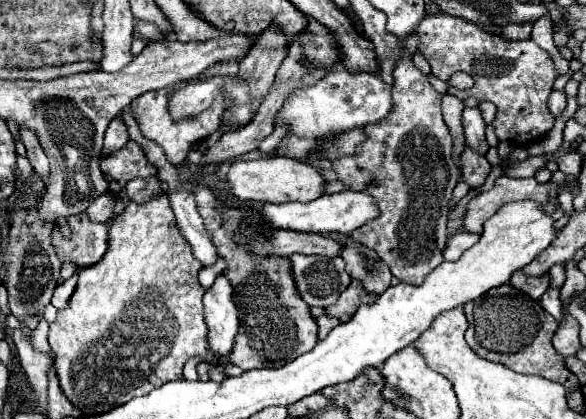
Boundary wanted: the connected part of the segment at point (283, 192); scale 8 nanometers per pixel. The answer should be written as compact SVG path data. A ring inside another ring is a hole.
M275 157L261 161L233 161L229 173L225 175L229 191L241 201L261 201L261 203L287 203L287 201L313 201L321 195L325 179L311 165L299 163L291 157Z

